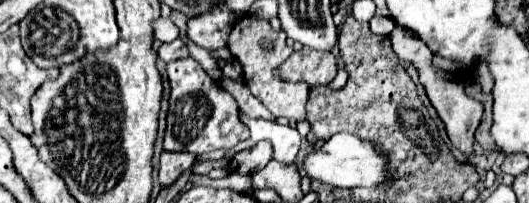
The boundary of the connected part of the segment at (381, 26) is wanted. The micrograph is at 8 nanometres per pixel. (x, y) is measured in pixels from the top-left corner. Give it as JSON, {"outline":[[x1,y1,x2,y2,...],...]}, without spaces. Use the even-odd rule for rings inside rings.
{"outline":[[374,16,370,20,370,30,374,34,382,34,382,36,388,36,392,30,394,30,394,22,390,18,384,18,384,16]]}

